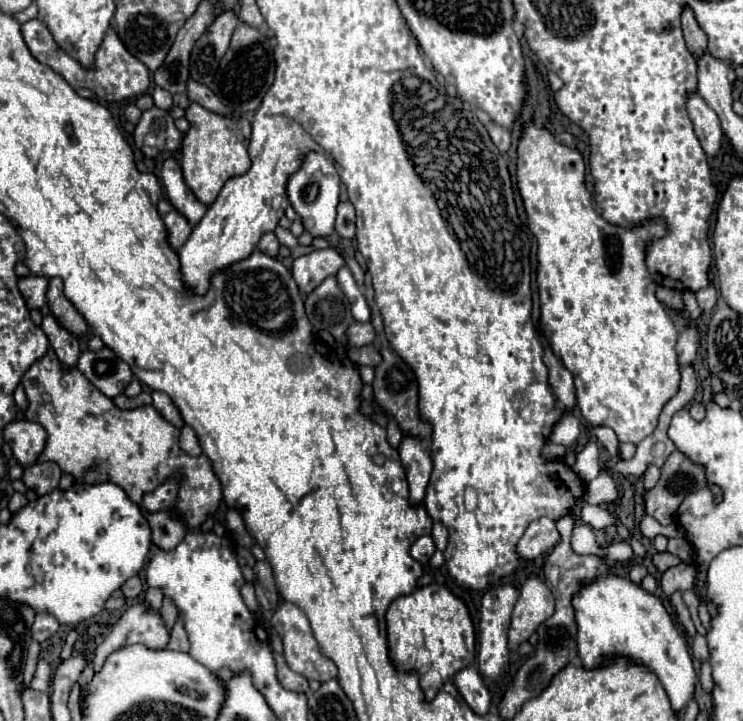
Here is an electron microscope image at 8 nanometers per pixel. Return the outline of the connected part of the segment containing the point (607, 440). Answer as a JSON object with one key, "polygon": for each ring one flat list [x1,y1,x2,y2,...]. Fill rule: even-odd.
{"polygon":[[598,426,598,428,594,428,594,434,606,446,606,450,608,450,610,456,618,456,618,438,616,438,616,434,610,428]]}

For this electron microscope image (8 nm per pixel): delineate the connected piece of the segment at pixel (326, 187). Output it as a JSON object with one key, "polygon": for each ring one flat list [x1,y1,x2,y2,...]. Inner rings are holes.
{"polygon":[[308,152,302,158,300,168,288,178,286,192,290,204,302,218,306,232,310,232,312,236,328,236,330,232,334,232,334,218,336,218,336,206,340,194,340,176,334,164,324,154]]}

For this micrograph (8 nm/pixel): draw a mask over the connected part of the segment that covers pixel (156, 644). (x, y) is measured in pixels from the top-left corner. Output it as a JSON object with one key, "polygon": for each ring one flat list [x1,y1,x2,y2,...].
{"polygon":[[138,602,122,614,118,624,114,624,108,636,98,644,92,660,94,672,98,672,106,656,110,656,110,652,116,652,118,648,124,648,128,644,144,644,146,648,158,650,166,648,168,638,170,634,162,622,162,616,148,612,144,602]]}

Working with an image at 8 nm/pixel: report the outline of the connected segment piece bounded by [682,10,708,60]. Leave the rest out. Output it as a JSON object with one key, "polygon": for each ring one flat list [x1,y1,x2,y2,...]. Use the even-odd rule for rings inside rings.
{"polygon":[[684,10,682,12,682,30,684,30,684,38,686,38,686,46,690,50,690,54,698,60,704,52,706,52,706,34,700,30,692,10]]}

